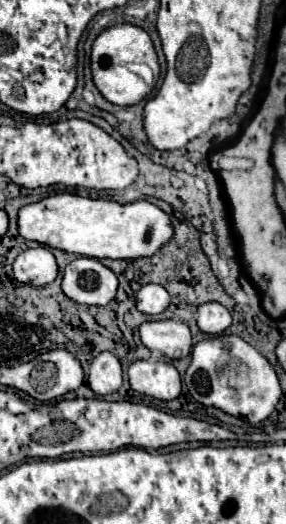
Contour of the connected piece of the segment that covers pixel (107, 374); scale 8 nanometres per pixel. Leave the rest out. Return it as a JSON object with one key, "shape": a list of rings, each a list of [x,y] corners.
{"shape":[[[111,351],[99,353],[93,359],[91,367],[89,367],[89,379],[87,379],[87,383],[89,383],[89,387],[97,395],[107,395],[111,391],[117,391],[121,387],[121,383],[123,383],[119,359]]]}

